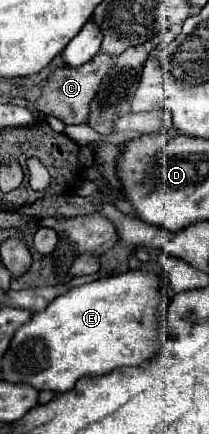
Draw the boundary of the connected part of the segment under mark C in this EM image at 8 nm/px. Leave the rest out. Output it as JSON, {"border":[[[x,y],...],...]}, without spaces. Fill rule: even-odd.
{"border":[[[98,52],[90,62],[78,66],[78,68],[56,68],[50,78],[48,84],[42,90],[42,96],[34,102],[34,106],[48,114],[48,116],[56,116],[60,118],[64,124],[84,124],[88,122],[88,106],[90,100],[94,98],[102,78],[108,74],[108,70],[112,68],[112,58],[104,52]]]}

